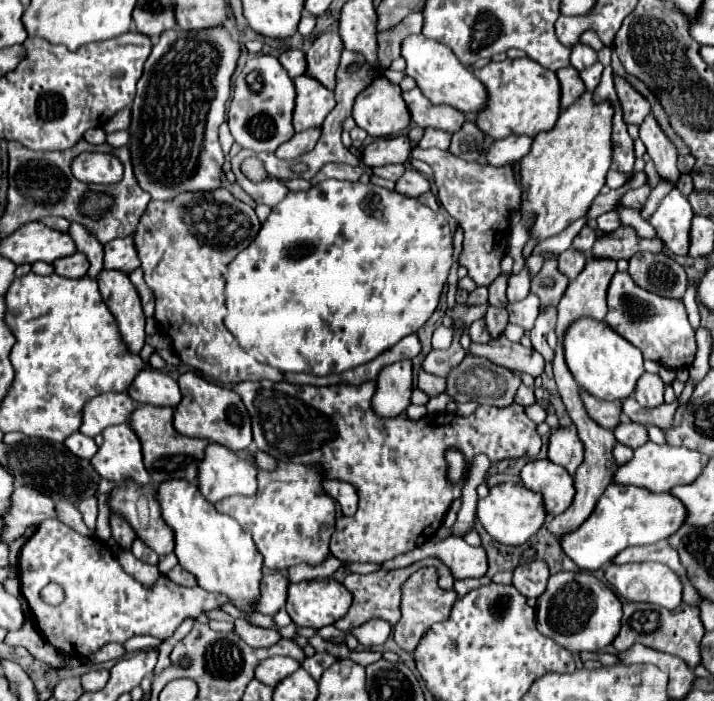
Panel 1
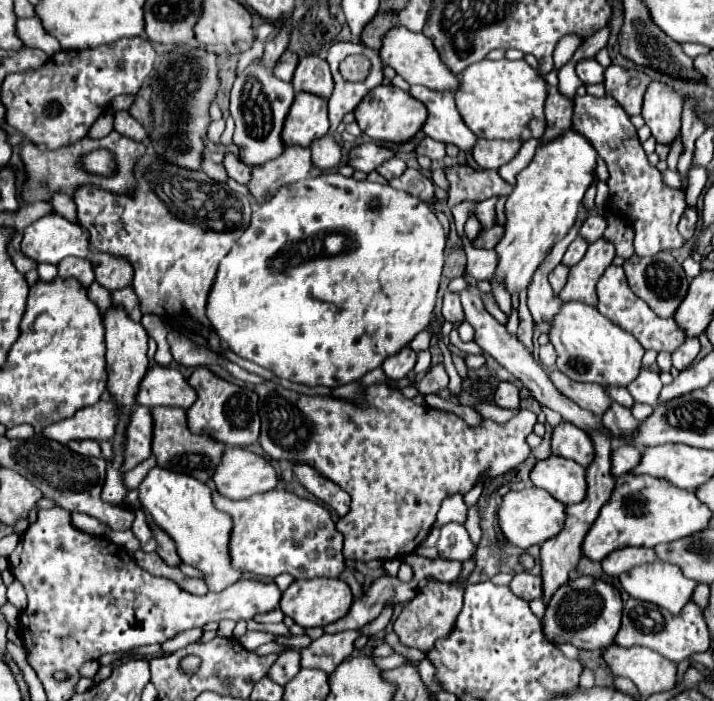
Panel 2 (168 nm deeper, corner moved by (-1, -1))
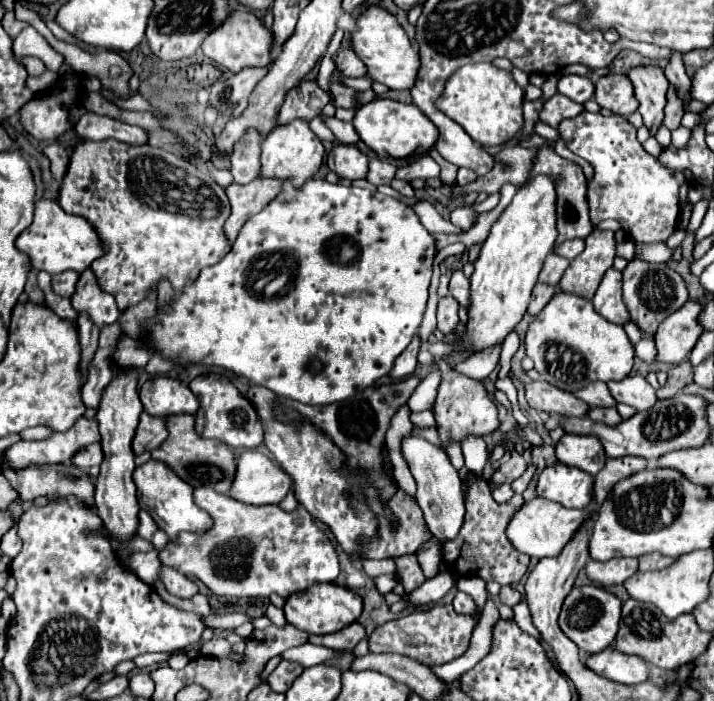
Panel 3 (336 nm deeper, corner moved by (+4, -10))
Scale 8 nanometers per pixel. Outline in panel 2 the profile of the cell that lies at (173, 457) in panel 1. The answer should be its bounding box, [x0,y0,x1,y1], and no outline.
[152,407,222,481]

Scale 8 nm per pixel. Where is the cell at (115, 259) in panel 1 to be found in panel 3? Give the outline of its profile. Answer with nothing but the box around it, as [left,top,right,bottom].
[71,270,119,328]

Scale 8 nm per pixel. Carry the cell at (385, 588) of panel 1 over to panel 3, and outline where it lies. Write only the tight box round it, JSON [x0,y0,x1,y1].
[309,624,365,654]

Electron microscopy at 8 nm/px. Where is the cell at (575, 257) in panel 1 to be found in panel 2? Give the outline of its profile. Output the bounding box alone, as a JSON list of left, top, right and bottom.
[548,263,570,293]

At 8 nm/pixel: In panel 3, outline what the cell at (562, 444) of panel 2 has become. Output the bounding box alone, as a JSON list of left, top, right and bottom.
[557,434,607,476]

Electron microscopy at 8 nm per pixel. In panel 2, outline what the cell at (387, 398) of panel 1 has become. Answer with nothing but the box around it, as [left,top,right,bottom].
[382,347,416,381]

